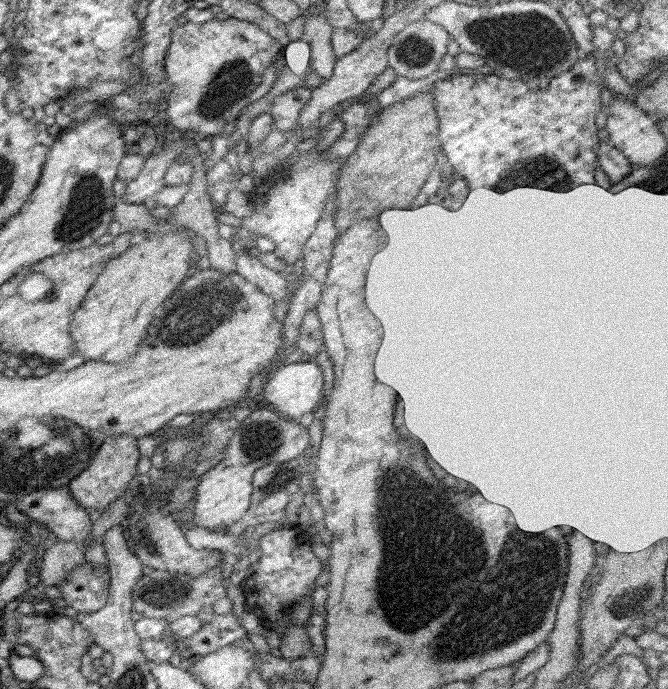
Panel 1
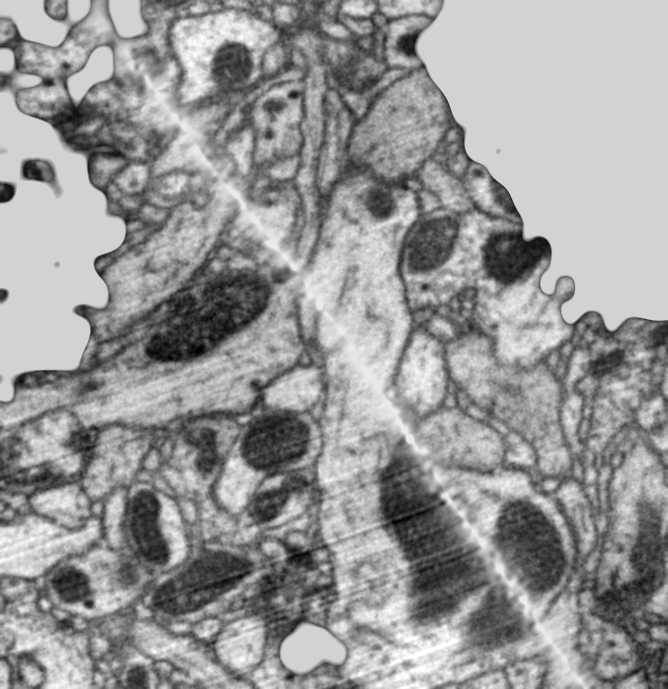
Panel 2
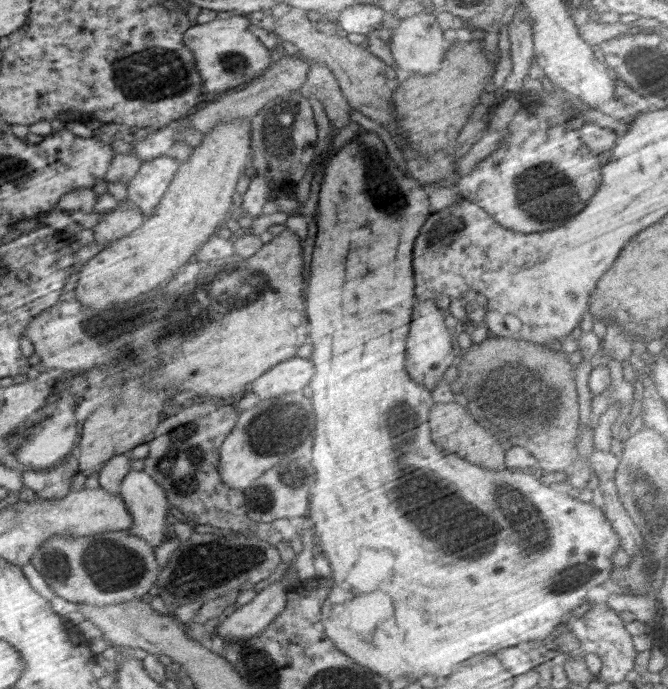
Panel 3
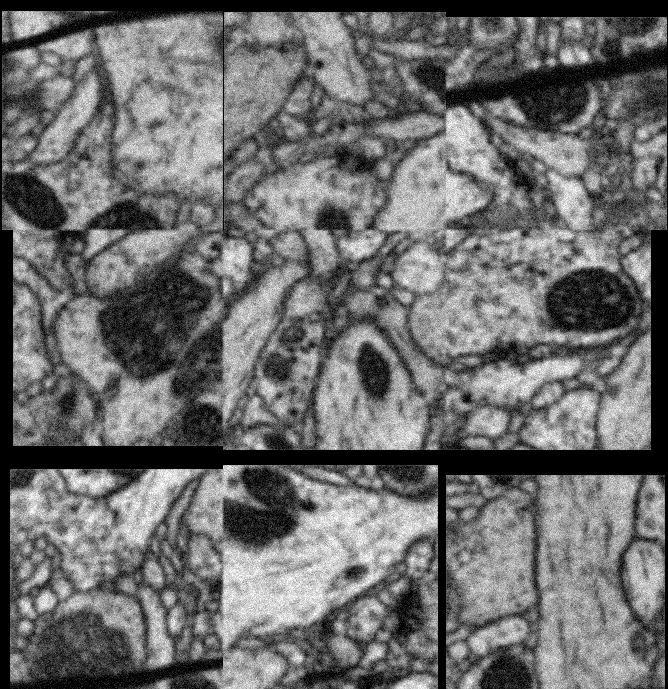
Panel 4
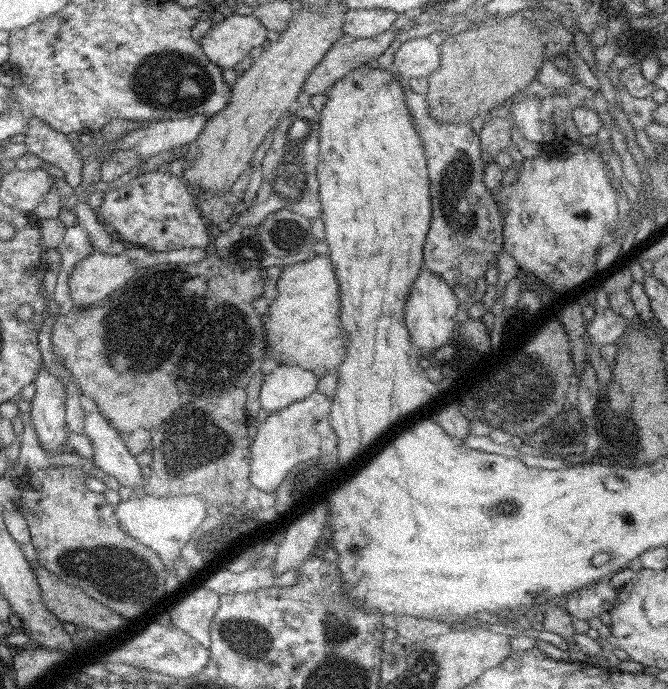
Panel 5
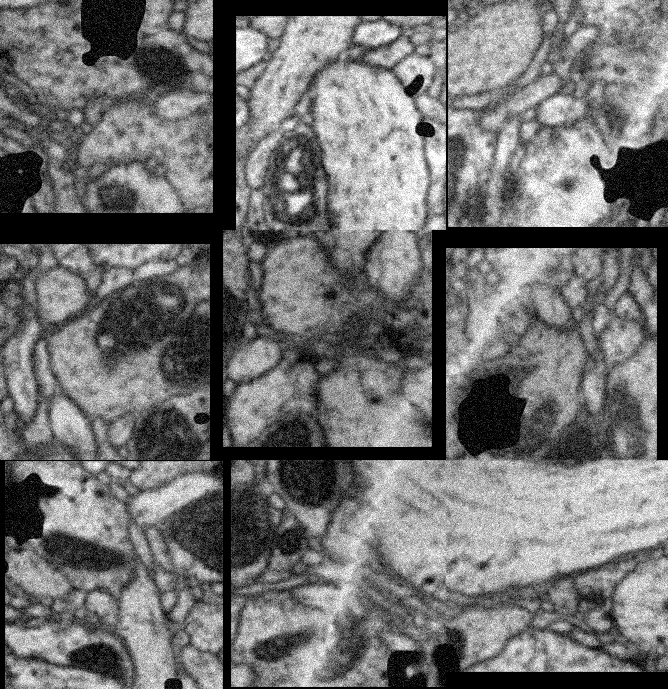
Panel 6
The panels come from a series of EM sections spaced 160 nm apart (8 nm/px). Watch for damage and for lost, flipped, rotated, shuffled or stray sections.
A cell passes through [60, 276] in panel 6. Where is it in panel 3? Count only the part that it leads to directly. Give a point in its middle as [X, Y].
[200, 198]

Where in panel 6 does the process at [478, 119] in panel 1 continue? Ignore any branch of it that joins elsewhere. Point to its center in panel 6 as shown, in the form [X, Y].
[560, 202]

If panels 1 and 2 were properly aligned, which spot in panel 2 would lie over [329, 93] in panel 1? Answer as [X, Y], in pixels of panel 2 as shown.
[324, 86]

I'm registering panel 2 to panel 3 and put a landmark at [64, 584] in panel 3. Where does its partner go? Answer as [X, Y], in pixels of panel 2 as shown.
[69, 591]

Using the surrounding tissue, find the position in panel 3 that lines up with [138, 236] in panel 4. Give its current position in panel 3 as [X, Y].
[124, 244]

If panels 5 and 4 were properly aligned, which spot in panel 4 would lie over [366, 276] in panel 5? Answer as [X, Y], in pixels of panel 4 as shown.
[576, 519]

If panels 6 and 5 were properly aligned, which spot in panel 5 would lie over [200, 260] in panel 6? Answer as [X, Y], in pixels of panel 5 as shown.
[222, 247]

